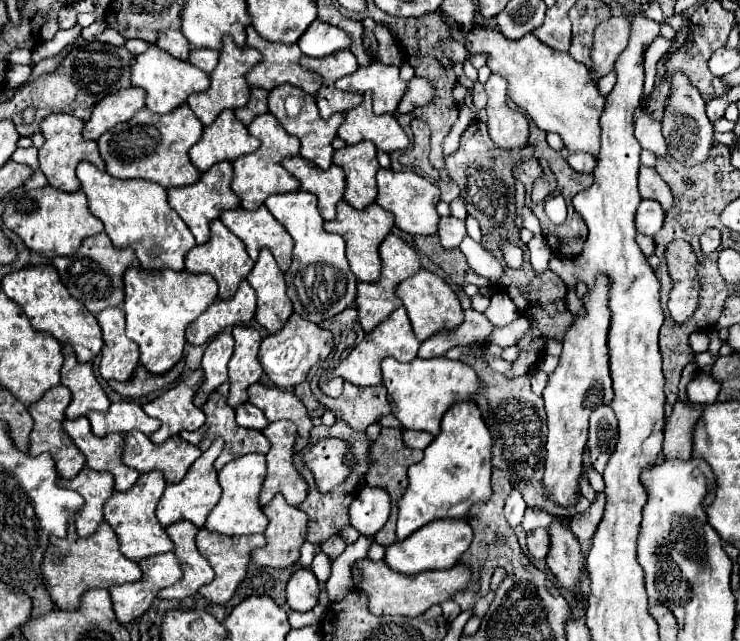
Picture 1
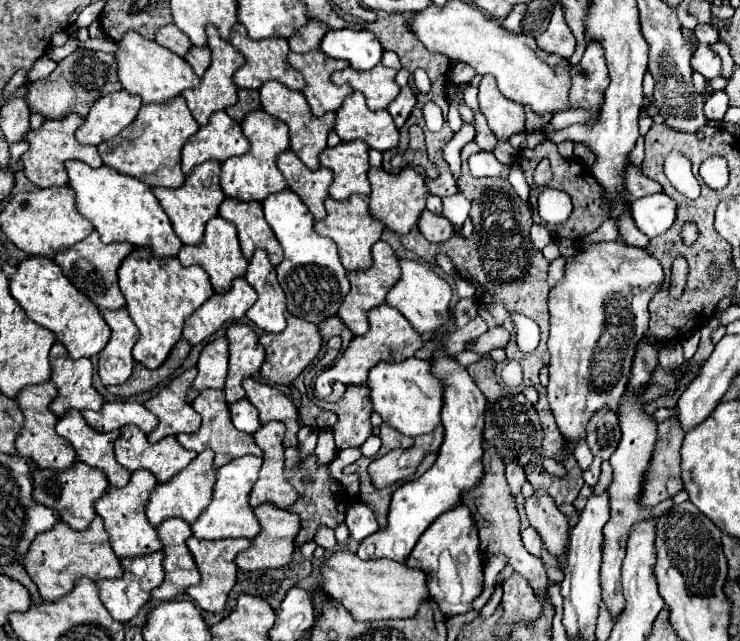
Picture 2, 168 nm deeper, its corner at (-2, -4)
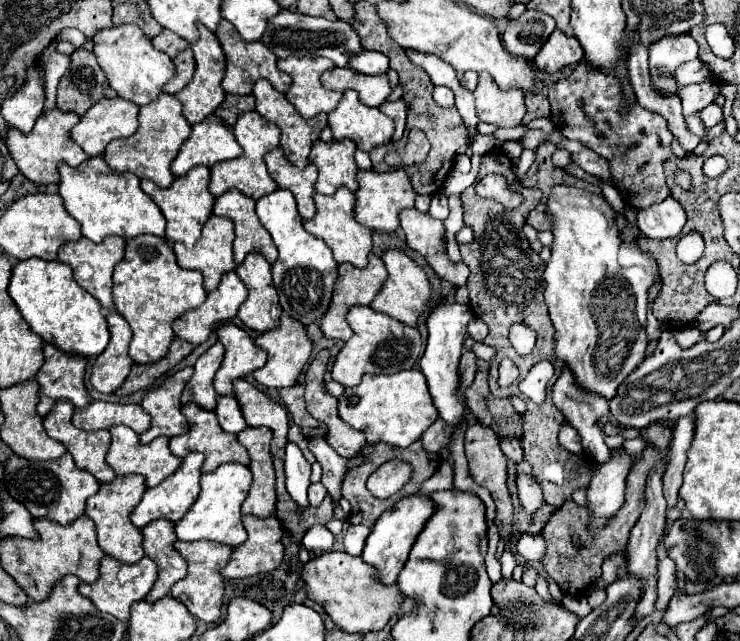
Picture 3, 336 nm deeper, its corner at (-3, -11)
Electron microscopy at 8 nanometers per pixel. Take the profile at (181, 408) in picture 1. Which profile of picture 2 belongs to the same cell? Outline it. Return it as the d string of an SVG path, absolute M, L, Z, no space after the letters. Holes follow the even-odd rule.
M191 367L177 375L165 389L161 389L155 397L145 401L145 407L157 415L159 425L147 435L151 443L167 435L177 433L195 433L201 425L201 417L191 409L185 401L185 391L191 387L193 379L197 377L197 367Z

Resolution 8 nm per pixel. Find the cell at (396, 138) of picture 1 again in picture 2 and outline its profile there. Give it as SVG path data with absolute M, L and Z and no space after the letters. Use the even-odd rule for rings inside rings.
M353 91L335 115L333 131L341 137L341 141L363 139L371 149L379 151L393 149L399 143L399 131L389 111L371 111L359 91Z

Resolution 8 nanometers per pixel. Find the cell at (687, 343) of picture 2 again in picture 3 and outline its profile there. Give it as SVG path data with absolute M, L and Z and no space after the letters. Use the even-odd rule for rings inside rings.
M690 324L680 326L680 328L674 328L672 334L674 334L676 342L678 342L682 348L690 348L690 346L694 346L698 340L702 340L702 332L700 332L696 326L690 326Z

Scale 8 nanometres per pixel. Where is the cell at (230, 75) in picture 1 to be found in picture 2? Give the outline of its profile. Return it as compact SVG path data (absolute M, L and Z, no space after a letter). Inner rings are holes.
M207 25L205 29L207 29L207 47L211 51L211 65L203 73L201 83L197 87L185 89L185 93L181 93L185 97L189 109L191 109L191 115L195 117L195 121L199 125L205 125L207 119L211 117L211 113L221 111L221 109L227 109L229 105L237 103L237 87L233 85L233 79L231 77L233 77L235 69L239 69L241 65L245 65L243 55L237 49L233 49L233 45L229 41L223 41L213 25Z

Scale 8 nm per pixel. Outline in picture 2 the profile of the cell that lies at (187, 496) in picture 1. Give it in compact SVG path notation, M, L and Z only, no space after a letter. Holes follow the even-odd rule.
M203 449L185 469L181 469L181 473L177 473L177 477L171 477L167 483L159 483L153 489L145 507L145 517L153 527L157 527L167 517L181 517L183 521L193 523L201 515L201 511L209 505L213 495L213 475L215 475L213 457L215 457L213 451Z

